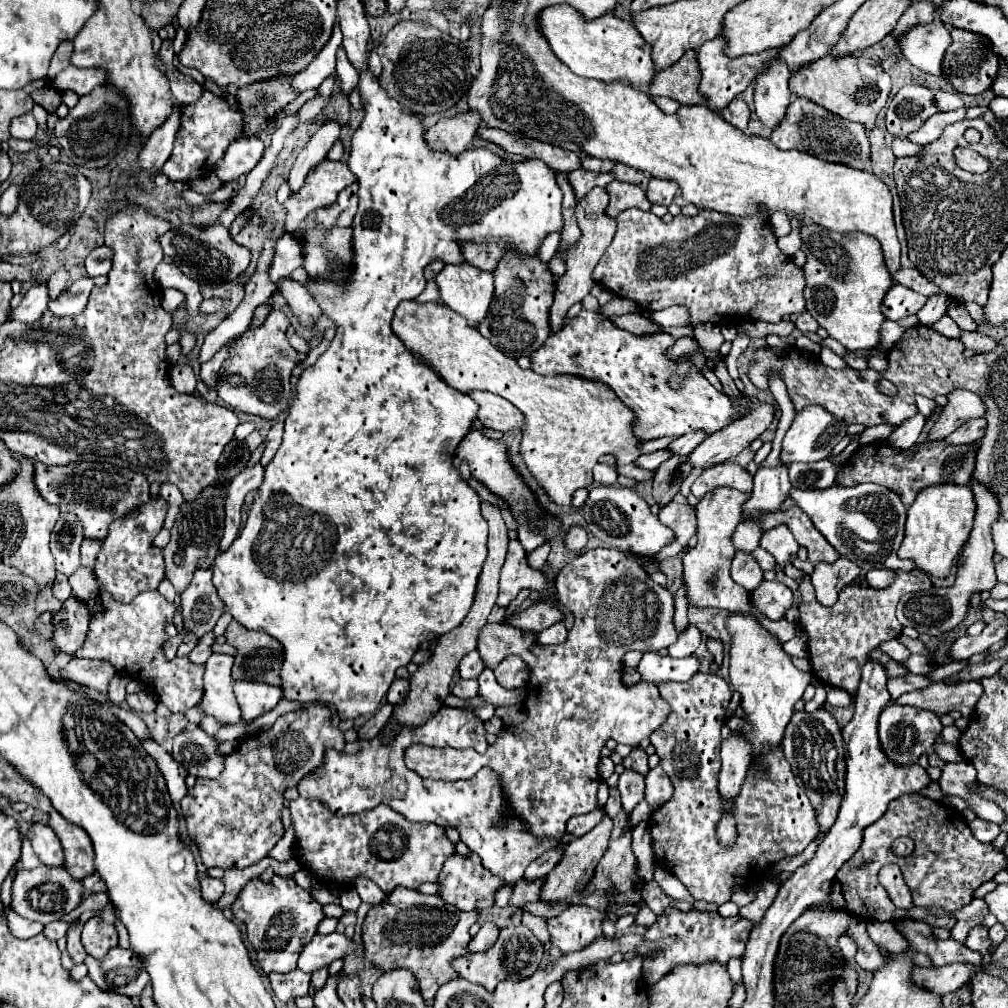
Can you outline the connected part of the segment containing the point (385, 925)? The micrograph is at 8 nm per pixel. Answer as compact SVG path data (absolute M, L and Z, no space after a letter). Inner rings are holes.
M397 886L397 890L385 896L385 902L367 912L363 924L365 958L375 966L375 970L411 970L419 982L425 1002L433 1002L437 990L445 982L457 978L457 972L449 962L467 952L467 944L471 940L469 928L475 920L477 912L459 912L439 896L425 896L417 890Z

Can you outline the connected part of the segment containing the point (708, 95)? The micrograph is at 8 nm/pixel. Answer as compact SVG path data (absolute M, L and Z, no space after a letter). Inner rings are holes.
M717 36L709 42L705 42L705 46L701 46L701 50L697 50L697 62L699 62L699 70L701 70L699 92L705 96L705 106L717 114L721 110L725 110L725 106L729 106L729 102L755 80L759 70L765 68L767 60L771 60L779 54L779 50L767 50L761 54L749 54L749 56L739 56L739 58L731 60L723 54L723 48L725 48L725 40Z

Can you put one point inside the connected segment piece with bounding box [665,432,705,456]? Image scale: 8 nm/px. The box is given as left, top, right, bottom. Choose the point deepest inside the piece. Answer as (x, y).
(681, 446)

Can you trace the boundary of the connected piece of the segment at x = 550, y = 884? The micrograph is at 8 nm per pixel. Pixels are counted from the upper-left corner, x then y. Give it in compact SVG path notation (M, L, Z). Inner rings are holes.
M603 818L599 822L599 826L595 826L591 832L587 832L585 836L581 838L573 838L567 846L567 852L563 856L563 860L547 874L545 878L545 884L543 884L543 890L541 890L541 900L545 902L569 902L570 904L587 905L593 908L599 908L599 910L606 912L615 904L613 896L608 892L594 892L588 896L579 896L575 894L575 890L591 878L591 874L595 872L595 866L599 864L601 856L605 854L607 846L609 846L609 834L611 834L611 828L613 828L613 822L611 818Z

